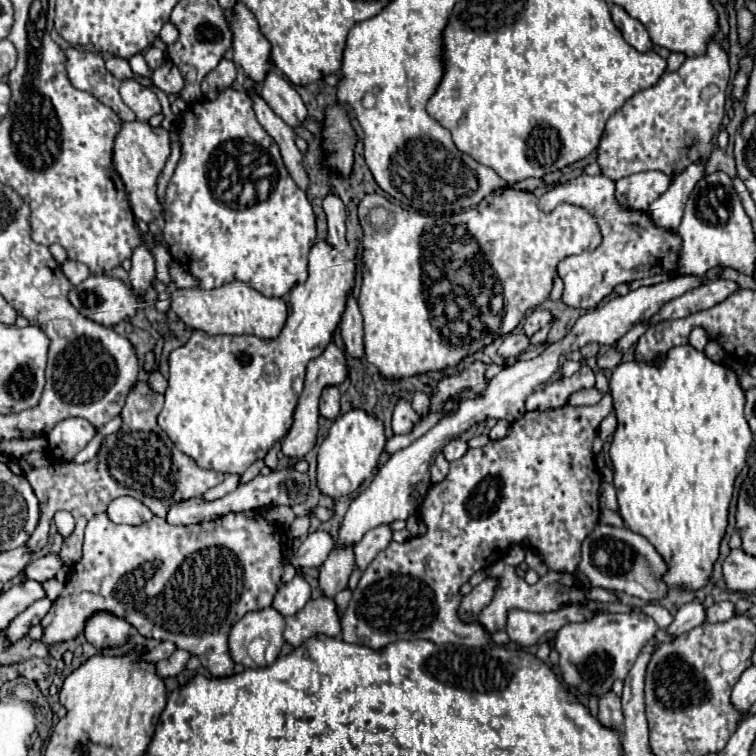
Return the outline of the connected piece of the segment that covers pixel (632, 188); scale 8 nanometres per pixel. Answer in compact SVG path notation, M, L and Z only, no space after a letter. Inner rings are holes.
M638 172L616 182L616 198L628 208L648 210L652 200L668 190L670 182L670 176L664 172Z

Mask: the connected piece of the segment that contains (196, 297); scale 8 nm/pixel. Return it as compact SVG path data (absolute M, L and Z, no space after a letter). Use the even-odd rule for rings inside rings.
M232 282L212 290L174 290L172 310L188 328L204 328L212 334L254 334L260 338L274 338L286 322L286 304L282 298L266 298L244 282Z

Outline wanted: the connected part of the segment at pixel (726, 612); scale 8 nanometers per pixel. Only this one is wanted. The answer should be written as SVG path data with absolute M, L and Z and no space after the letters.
M716 602L708 608L708 620L706 622L726 622L736 614L736 608L732 602Z

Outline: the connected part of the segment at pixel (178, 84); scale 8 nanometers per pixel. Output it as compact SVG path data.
M166 60L160 68L154 70L152 82L166 94L180 94L184 88L184 80L180 76L180 70L170 60Z

